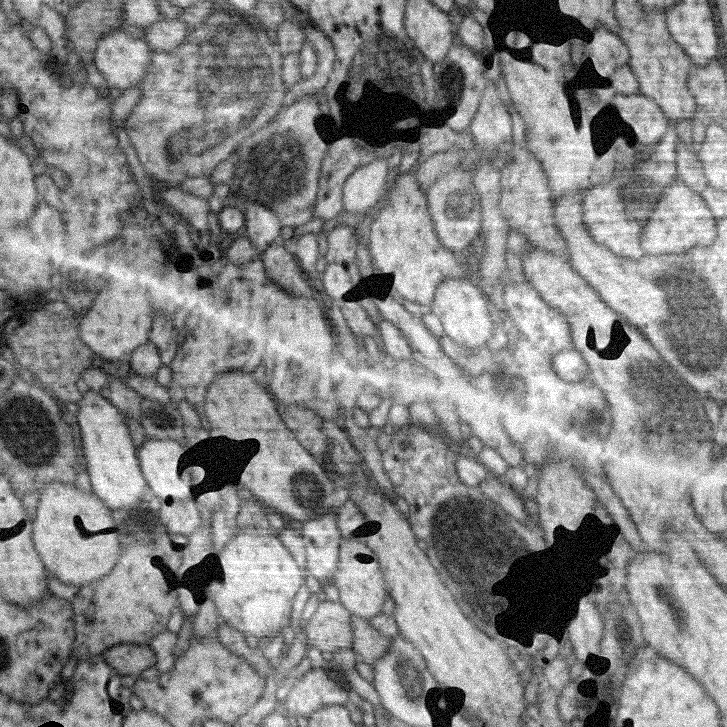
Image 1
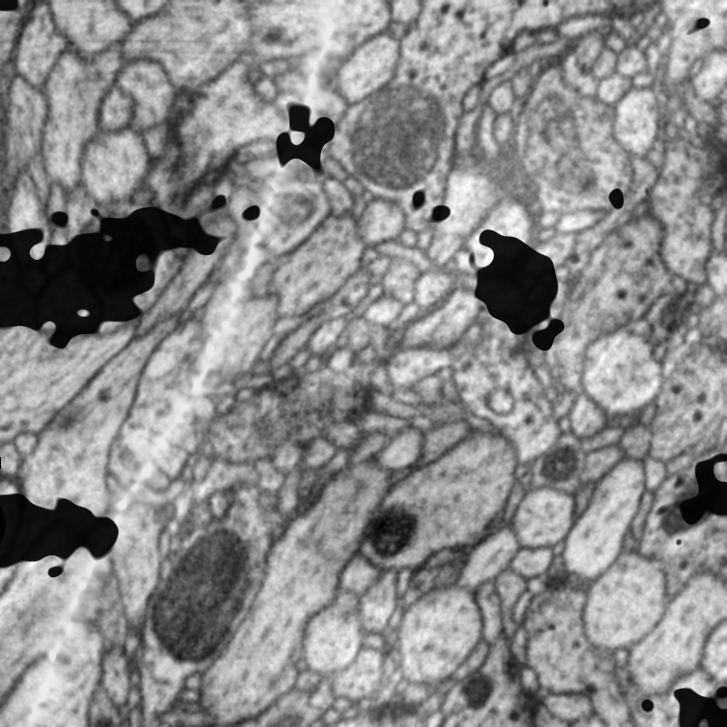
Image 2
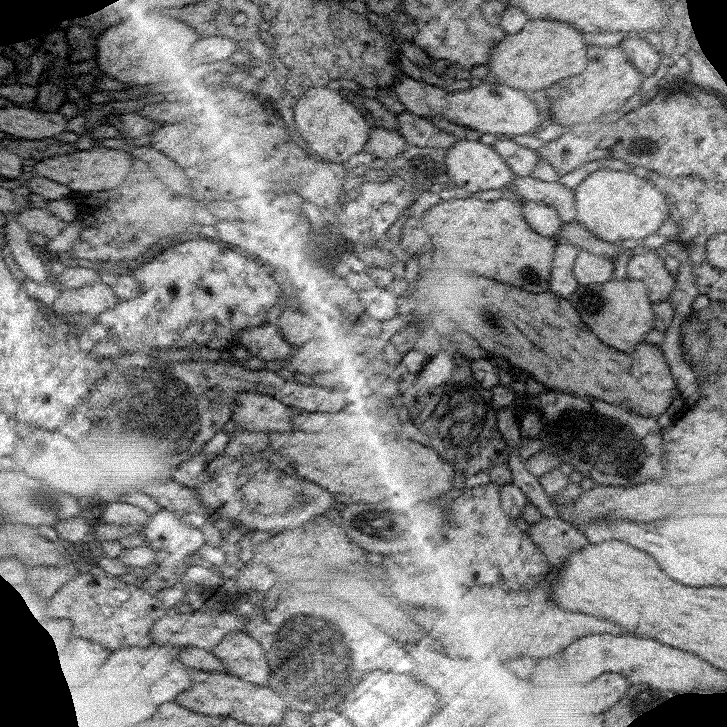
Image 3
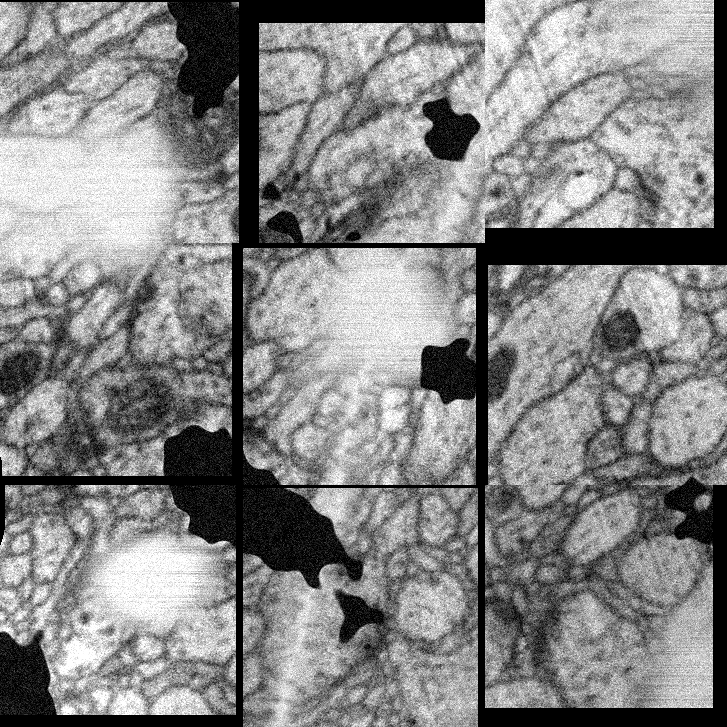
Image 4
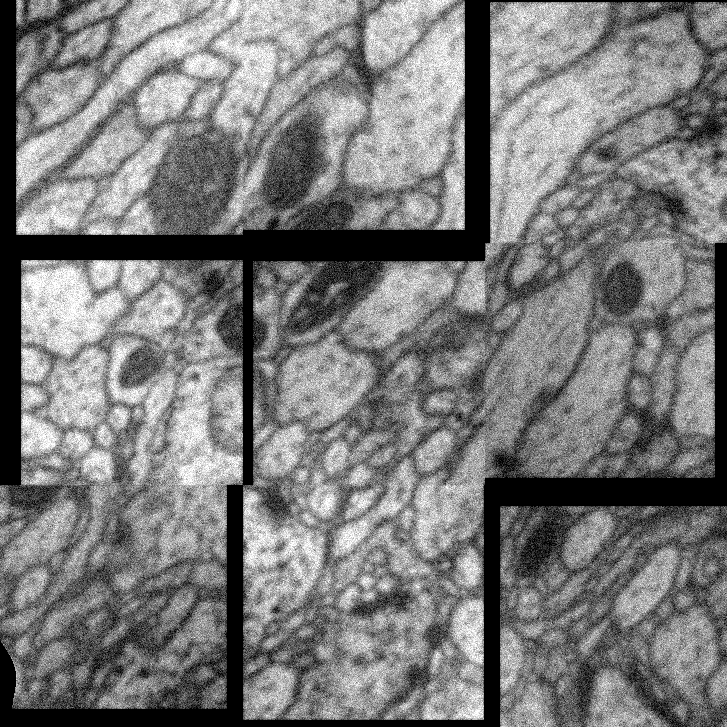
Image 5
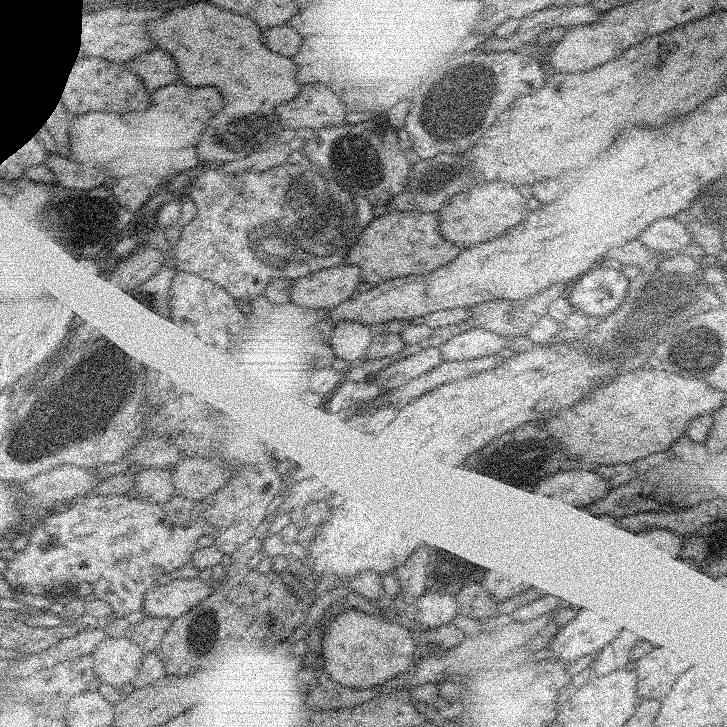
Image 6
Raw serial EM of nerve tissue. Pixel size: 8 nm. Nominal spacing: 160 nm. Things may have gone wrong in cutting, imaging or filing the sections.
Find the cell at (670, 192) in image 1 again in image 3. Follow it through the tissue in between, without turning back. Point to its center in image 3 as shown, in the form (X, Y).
(388, 703)

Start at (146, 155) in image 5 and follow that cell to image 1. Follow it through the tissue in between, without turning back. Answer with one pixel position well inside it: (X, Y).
(662, 69)

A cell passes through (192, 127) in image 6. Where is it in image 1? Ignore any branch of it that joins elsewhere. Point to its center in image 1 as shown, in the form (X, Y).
(576, 0)

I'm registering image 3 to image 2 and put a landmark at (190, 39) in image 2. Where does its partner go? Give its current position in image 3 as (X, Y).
(104, 624)

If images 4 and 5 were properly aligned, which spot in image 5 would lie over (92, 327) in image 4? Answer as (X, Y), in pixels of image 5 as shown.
(140, 458)

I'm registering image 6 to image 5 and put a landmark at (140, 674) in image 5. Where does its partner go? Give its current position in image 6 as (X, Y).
(73, 543)

